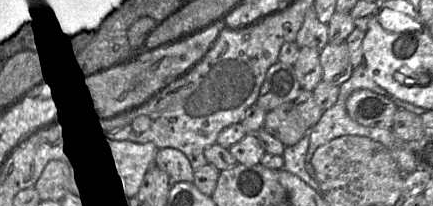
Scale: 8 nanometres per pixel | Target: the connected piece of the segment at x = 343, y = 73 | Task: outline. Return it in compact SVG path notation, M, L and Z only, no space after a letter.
M328 44L320 53L323 82L342 85L352 75L352 67L344 44Z

